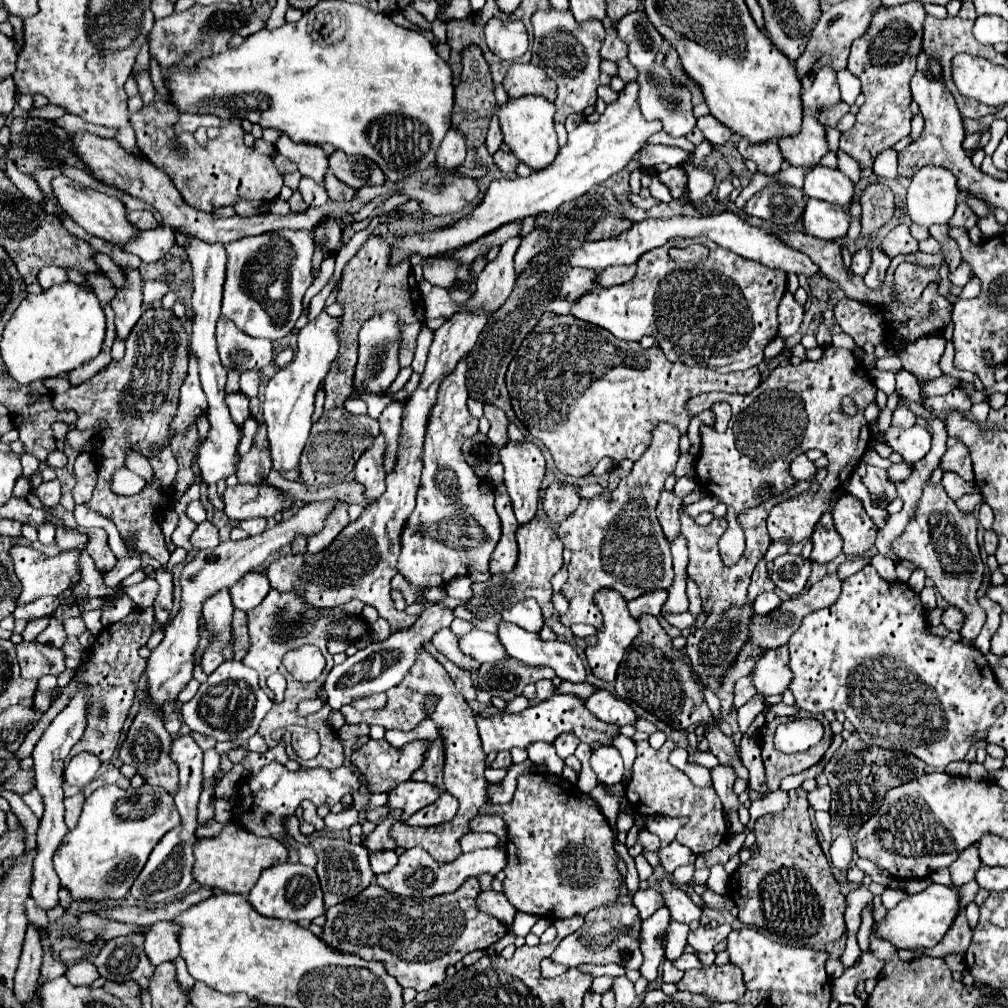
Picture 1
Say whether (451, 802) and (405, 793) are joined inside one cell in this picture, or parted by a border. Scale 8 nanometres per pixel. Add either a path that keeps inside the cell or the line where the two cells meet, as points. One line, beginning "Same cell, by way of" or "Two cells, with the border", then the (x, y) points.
Two cells, with the border (406, 823), (406, 820), (410, 819), (410, 816), (413, 816), (418, 810), (438, 800), (444, 790)

